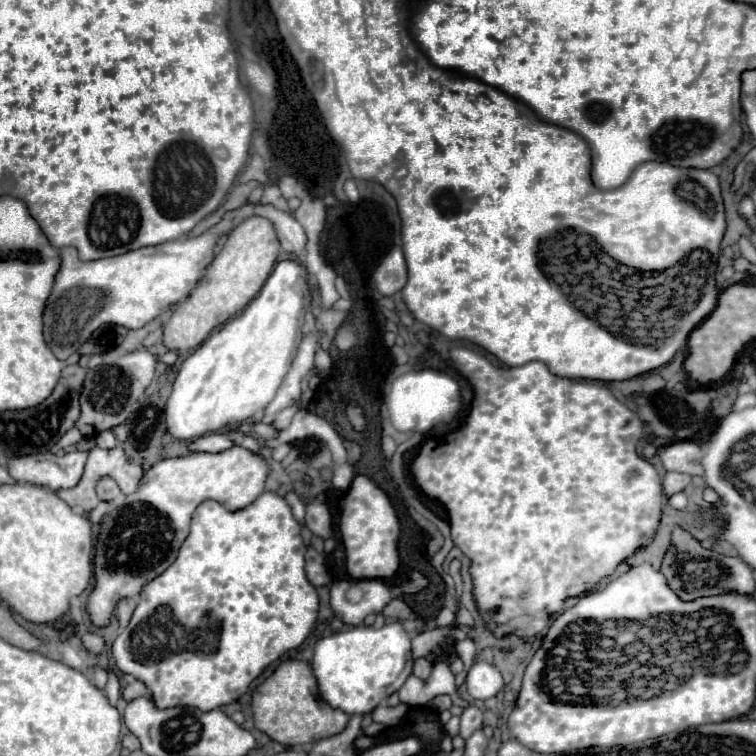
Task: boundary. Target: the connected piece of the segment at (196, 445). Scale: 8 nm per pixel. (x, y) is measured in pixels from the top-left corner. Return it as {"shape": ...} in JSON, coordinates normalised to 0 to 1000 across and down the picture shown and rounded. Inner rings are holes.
{"shape":[[[276,573],[269,578],[261,578],[258,583],[250,586],[250,597],[276,597],[276,599],[290,599],[298,597],[308,589],[308,583],[303,583],[295,573]]]}

